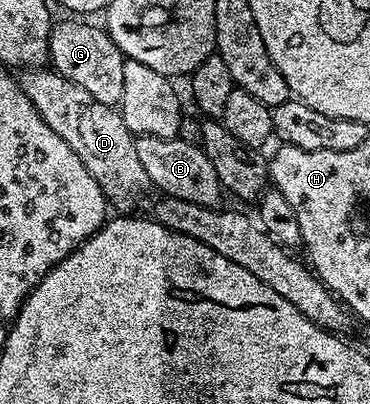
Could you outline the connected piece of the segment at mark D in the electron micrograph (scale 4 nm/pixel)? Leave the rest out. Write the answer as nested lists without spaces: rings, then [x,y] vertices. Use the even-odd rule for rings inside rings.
[[[48,67],[21,72],[18,80],[22,91],[34,103],[38,115],[46,119],[46,127],[58,135],[86,163],[86,171],[94,175],[98,187],[102,187],[109,206],[117,214],[128,215],[150,189],[150,182],[142,162],[138,160],[136,137],[126,127],[119,108],[98,103],[90,91],[70,83],[62,74]]]

